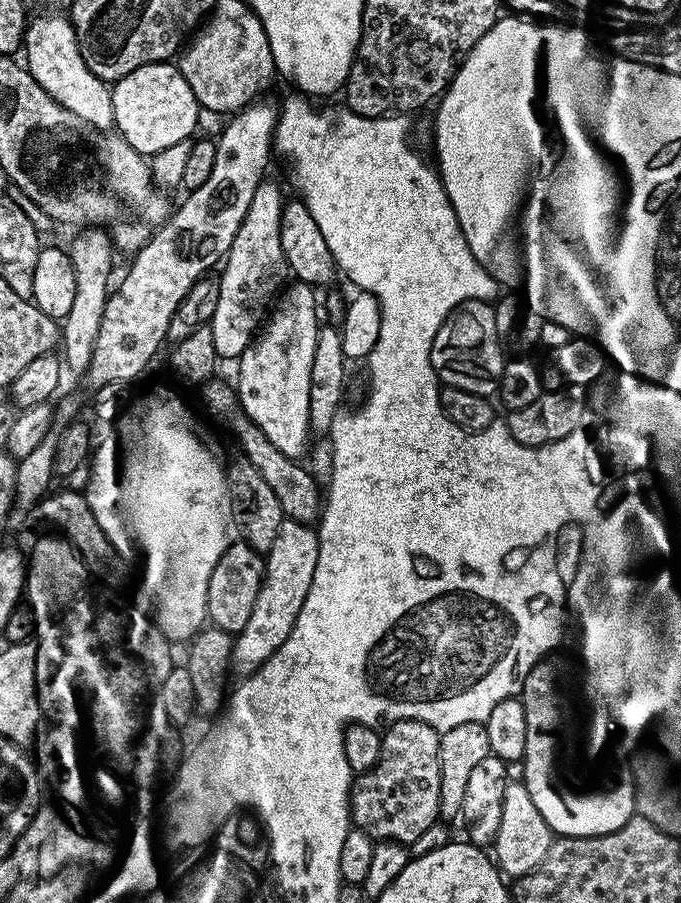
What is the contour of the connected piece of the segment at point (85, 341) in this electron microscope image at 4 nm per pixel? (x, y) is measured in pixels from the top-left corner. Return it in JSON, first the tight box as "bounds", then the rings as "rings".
{"bounds":[60,226,114,377],"rings":[[[88,226],[72,240],[70,255],[74,274],[76,275],[76,289],[74,290],[74,306],[70,306],[70,314],[66,314],[60,330],[60,344],[62,364],[74,375],[83,377],[92,365],[94,342],[98,342],[98,330],[102,326],[102,314],[110,295],[108,279],[112,276],[112,252],[114,245],[111,236],[99,226]]]}

